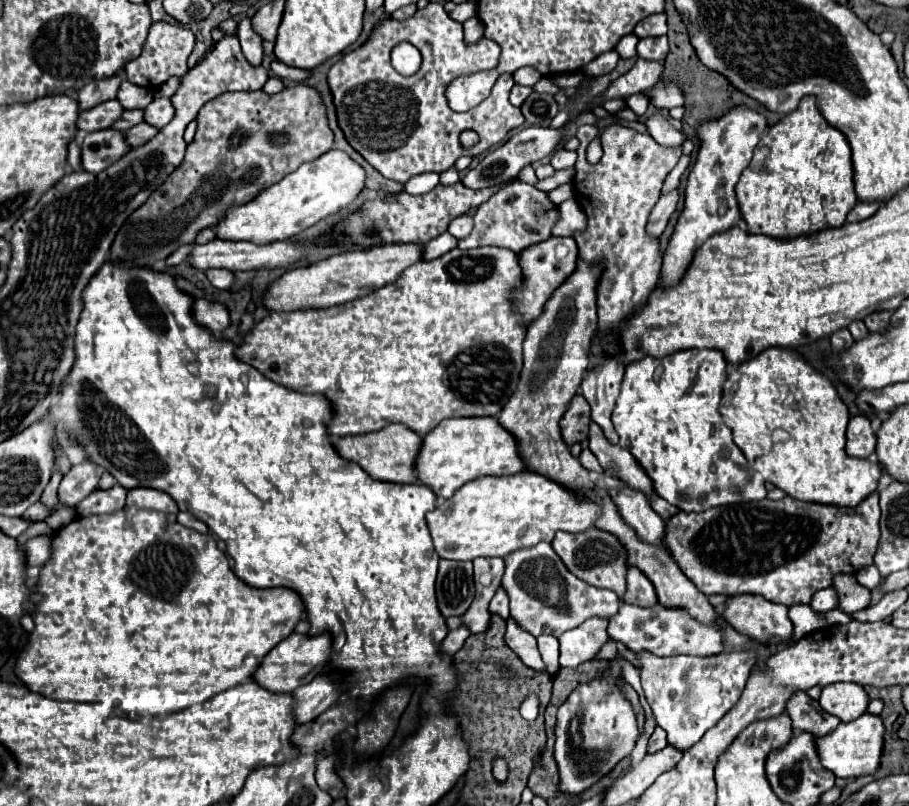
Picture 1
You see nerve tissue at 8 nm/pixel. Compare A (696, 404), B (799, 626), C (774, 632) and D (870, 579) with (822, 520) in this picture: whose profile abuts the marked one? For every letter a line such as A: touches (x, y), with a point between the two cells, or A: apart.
A: touches (723, 505)
B: touches (798, 602)
C: touches (759, 595)
D: touches (863, 567)

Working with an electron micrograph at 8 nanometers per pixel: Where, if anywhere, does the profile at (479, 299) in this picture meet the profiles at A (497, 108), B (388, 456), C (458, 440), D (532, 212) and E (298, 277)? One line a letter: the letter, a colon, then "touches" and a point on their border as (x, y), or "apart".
A: apart
B: touches (381, 429)
C: touches (459, 416)
D: touches (489, 245)
E: touches (352, 299)

